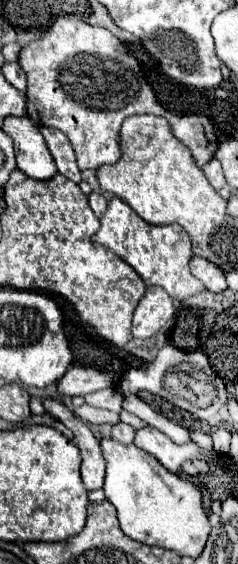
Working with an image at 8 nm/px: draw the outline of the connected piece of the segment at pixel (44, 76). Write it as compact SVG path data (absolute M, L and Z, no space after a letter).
M60 16L40 38L36 38L34 42L30 42L26 48L20 50L18 64L20 66L24 64L24 72L28 78L28 116L30 116L30 120L34 124L62 130L72 142L80 170L88 170L88 168L96 170L102 164L116 164L120 160L122 150L120 150L120 132L118 130L120 130L124 118L128 118L132 114L164 116L170 124L172 134L192 150L198 166L204 166L208 160L212 160L212 156L218 148L214 128L206 116L200 116L200 114L170 116L170 112L166 112L158 104L154 90L146 82L138 60L106 28L90 26L72 16Z

